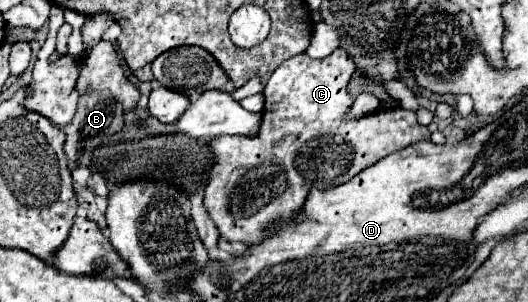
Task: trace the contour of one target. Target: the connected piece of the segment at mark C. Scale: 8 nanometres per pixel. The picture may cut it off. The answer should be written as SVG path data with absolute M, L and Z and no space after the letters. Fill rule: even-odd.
M342 48L324 60L314 60L308 54L294 56L274 70L264 87L265 104L258 136L222 136L208 142L214 164L210 170L210 184L206 186L204 204L224 240L256 244L268 236L274 222L290 222L300 212L310 188L318 186L326 190L340 186L384 156L418 140L430 140L430 132L426 126L418 124L416 112L404 108L378 110L362 118L346 120L354 104L354 98L348 92L348 82L354 72L354 62L350 62L350 56Z

